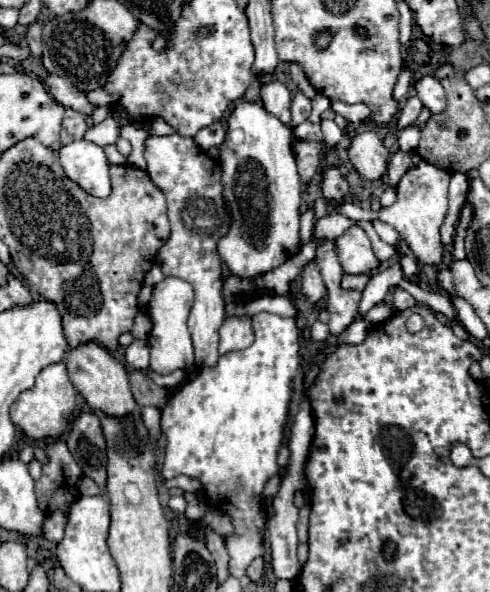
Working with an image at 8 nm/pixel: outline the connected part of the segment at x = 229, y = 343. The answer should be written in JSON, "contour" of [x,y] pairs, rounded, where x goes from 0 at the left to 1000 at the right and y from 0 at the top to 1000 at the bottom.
{"contour":[[[469,535],[457,541],[447,556],[447,598],[490,593],[514,583],[518,563],[506,535]]]}

